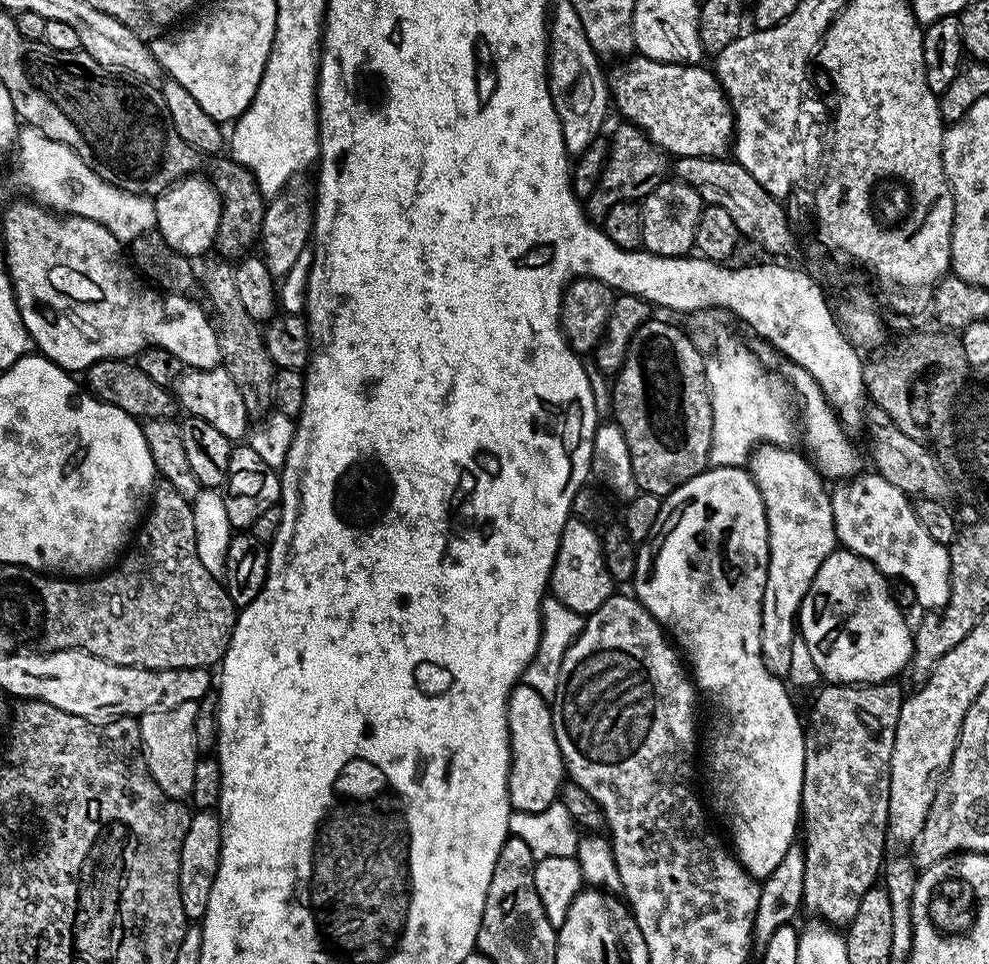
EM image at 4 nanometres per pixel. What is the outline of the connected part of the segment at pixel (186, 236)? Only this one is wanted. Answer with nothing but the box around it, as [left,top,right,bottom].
[155,174,220,258]

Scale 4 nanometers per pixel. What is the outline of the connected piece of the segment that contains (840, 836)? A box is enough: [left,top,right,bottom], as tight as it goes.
[800,681,904,926]

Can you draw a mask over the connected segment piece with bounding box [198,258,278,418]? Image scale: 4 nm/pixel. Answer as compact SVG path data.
M215 259L203 261L204 269L199 269L198 284L199 287L204 287L204 296L209 304L207 307L214 317L220 347L220 364L226 370L226 374L234 378L234 386L238 386L242 402L246 402L249 417L263 418L273 411L272 395L278 367L267 352L261 325L254 318L250 318L250 314L246 314L242 306L238 282L234 282L235 267L227 259Z

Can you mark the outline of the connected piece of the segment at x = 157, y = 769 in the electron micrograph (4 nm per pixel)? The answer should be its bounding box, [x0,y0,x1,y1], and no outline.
[139,702,198,800]

